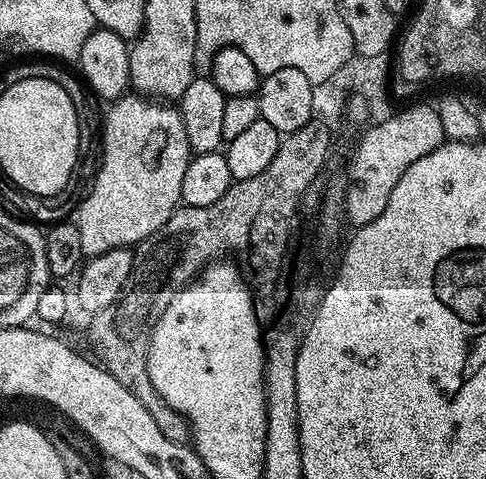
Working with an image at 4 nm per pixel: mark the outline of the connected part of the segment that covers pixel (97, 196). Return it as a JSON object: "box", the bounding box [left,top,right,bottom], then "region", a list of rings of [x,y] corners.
{"box":[75,92,191,258],"region":[[[127,92],[108,107],[103,114],[105,151],[101,154],[101,171],[89,190],[89,195],[77,206],[75,221],[80,228],[79,240],[83,240],[85,258],[99,256],[103,252],[136,247],[142,238],[150,238],[163,224],[167,224],[181,202],[183,175],[191,151],[187,144],[187,131],[183,128],[181,111],[176,105]]]}

